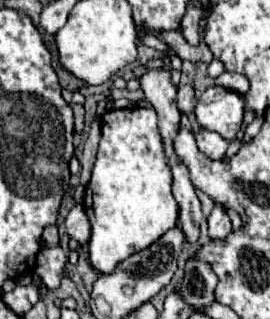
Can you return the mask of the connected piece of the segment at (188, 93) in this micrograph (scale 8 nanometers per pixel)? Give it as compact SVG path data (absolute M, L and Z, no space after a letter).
M191 84L179 86L177 102L179 102L179 110L181 110L183 114L191 114L191 112L195 110L195 90L193 90Z

